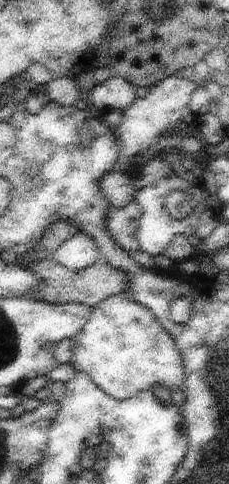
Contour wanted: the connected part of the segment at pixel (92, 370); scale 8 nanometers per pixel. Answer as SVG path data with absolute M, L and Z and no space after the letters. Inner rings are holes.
M117 294L107 299L104 299L99 305L91 308L92 314L88 319L88 322L84 325L84 328L79 332L79 335L73 340L75 347L73 347L73 355L70 364L76 369L76 371L82 371L86 373L91 379L105 392L108 396L115 398L116 400L123 401L127 398L133 397L141 392L146 392L147 390L153 391L158 386L163 386L173 393L175 390L184 391L186 386L186 377L184 373L184 359L179 351L179 348L176 347L174 339L171 337L171 334L160 324L157 316L143 304L133 301L127 298L124 294Z

